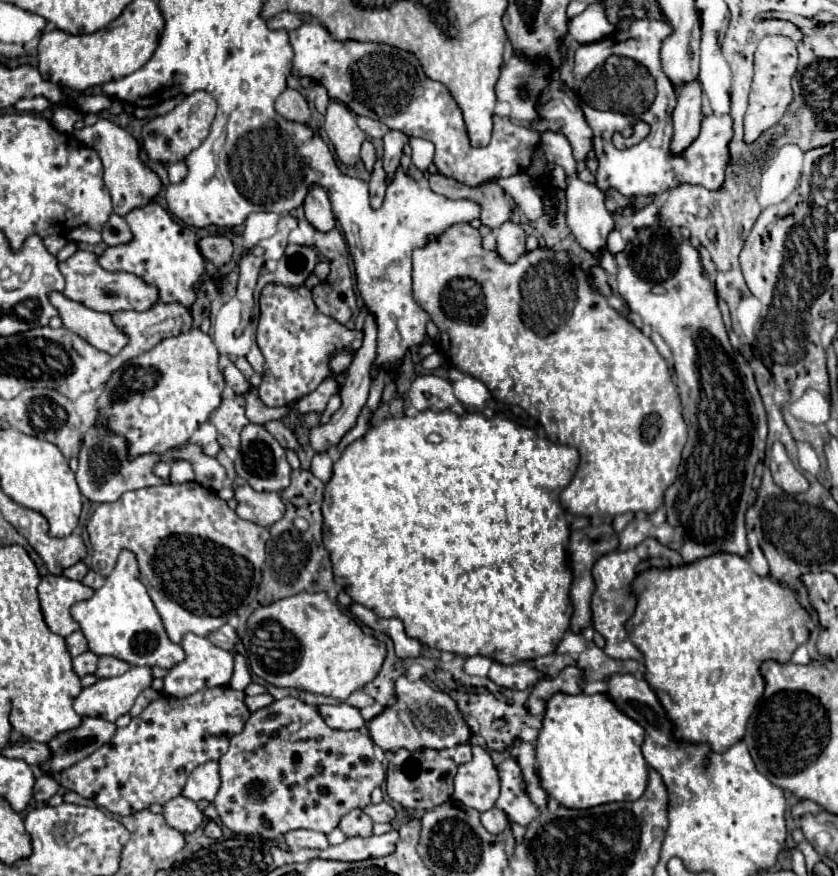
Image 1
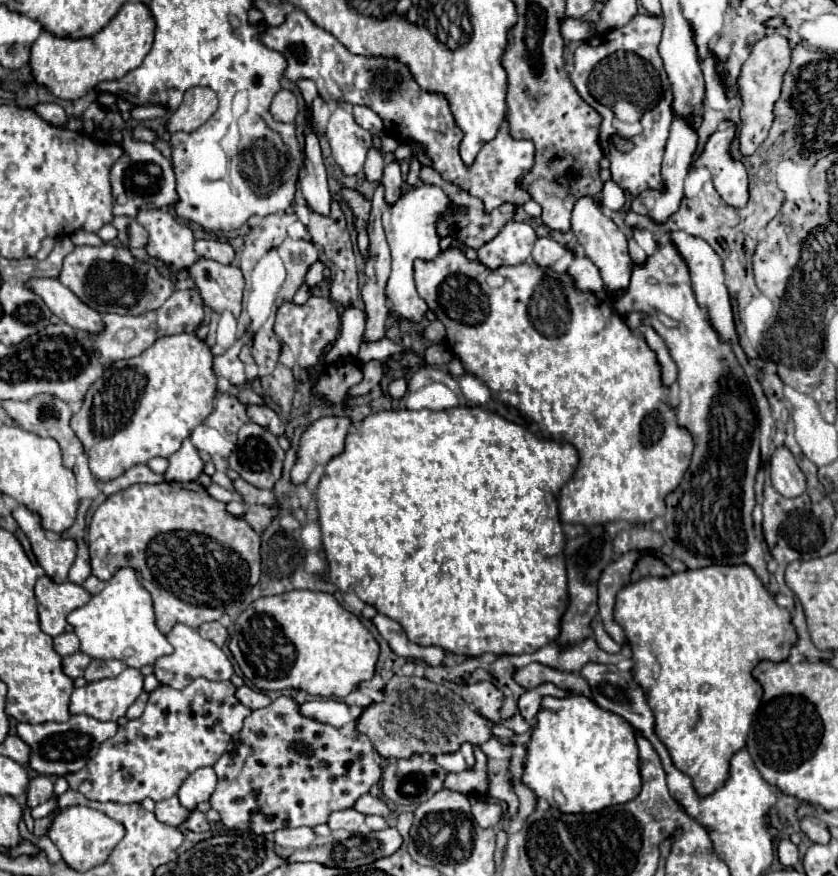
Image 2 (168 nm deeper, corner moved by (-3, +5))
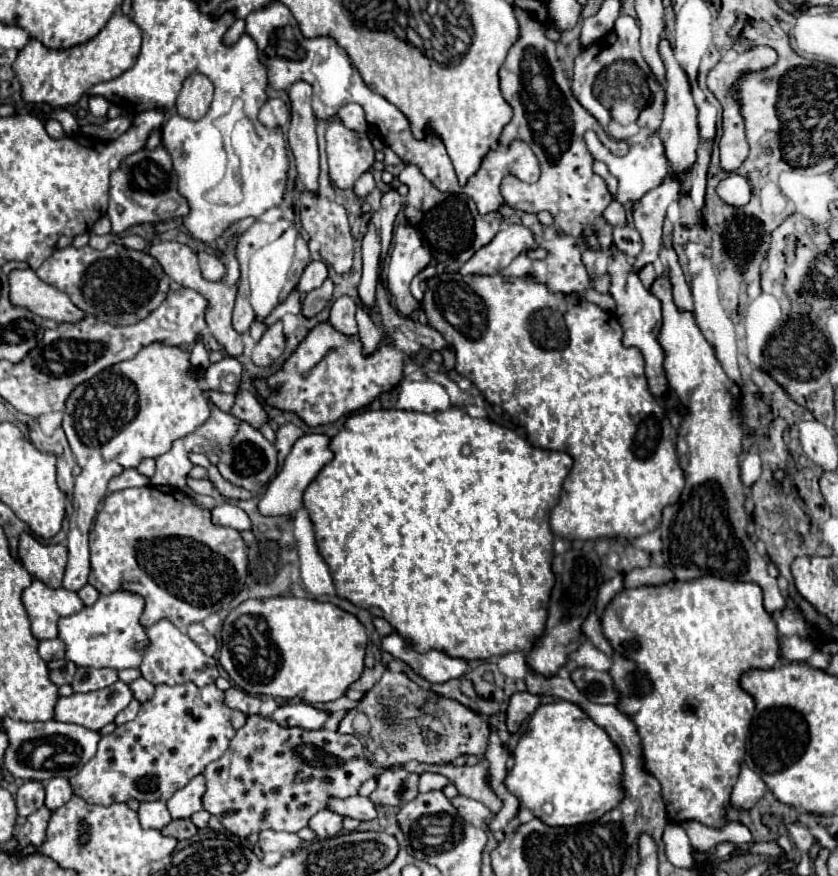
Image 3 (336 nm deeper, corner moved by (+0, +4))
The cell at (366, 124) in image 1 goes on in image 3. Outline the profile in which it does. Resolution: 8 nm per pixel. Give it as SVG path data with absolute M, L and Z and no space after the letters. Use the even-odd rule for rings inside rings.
M346 104L338 110L336 114L344 124L346 128L350 130L356 130L356 132L366 132L368 130L368 122L366 122L366 114L362 110L360 104Z

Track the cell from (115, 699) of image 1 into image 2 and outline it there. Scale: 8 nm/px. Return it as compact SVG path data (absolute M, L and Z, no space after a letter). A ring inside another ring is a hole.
M127 667L121 675L87 683L73 691L69 701L71 715L89 715L97 721L117 721L133 705L143 691L143 675L139 669Z

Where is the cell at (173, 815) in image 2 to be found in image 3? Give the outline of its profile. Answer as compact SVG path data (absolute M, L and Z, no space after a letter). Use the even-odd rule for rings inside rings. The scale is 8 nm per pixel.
M158 800L158 802L142 802L142 806L138 808L138 816L140 816L140 824L144 828L156 828L162 830L166 824L172 822L172 816L166 808L166 802Z

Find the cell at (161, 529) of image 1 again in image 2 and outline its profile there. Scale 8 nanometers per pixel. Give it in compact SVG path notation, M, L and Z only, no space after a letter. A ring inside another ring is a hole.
M157 483L131 485L125 491L113 493L95 511L89 525L89 553L93 575L109 581L121 567L131 567L139 583L151 593L155 607L155 625L161 633L171 631L175 623L199 627L205 621L217 621L227 605L243 601L257 585L261 573L259 557L261 537L247 525L245 519L235 519L225 511L225 503L215 501L197 483Z

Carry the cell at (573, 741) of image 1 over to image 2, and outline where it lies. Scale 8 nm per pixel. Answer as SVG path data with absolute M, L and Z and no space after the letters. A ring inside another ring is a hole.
M571 695L563 699L545 697L541 703L541 711L537 713L537 725L531 731L521 781L537 797L549 801L549 805L555 805L553 793L555 789L561 789L565 797L565 805L561 807L563 813L595 813L611 805L627 803L641 791L639 751L633 729L629 723L625 723L625 719L599 709L591 699L583 695Z

